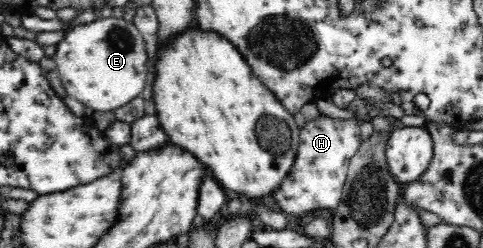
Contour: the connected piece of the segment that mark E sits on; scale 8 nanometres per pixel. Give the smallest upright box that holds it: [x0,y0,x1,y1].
[53,17,146,111]

